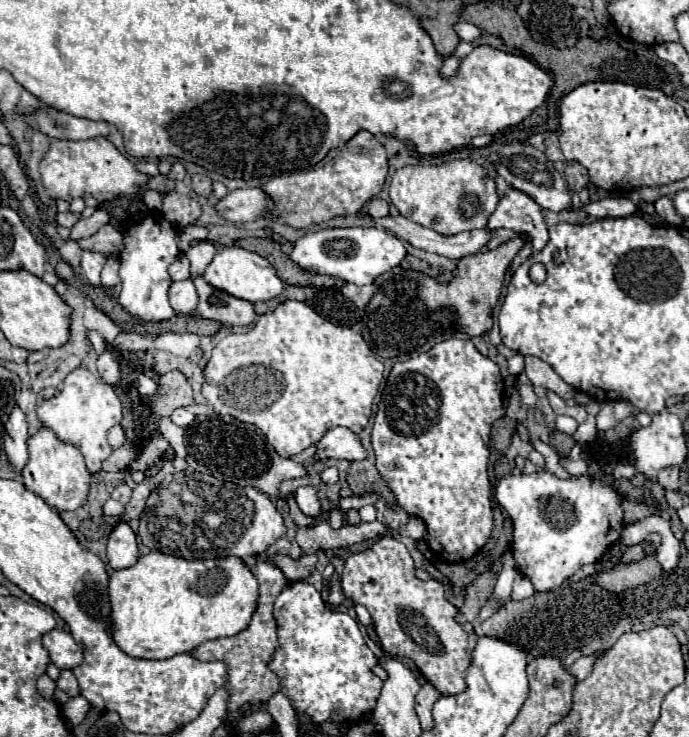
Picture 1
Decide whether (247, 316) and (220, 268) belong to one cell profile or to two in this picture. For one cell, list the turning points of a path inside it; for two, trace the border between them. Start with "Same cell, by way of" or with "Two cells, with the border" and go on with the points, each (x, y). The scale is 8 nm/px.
Two cells, with the border (203, 275), (211, 286), (253, 303)

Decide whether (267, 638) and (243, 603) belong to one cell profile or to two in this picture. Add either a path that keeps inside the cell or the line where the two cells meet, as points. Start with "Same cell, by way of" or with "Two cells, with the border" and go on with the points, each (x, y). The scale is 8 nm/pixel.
Two cells, with the border (190, 653), (197, 646), (203, 644), (203, 642), (234, 636), (249, 626), (254, 609), (257, 607), (258, 598), (258, 582), (250, 571), (249, 563)

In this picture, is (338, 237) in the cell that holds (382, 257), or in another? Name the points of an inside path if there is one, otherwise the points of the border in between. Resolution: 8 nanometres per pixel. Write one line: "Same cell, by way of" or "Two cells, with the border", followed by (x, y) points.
Same cell, by way of (360, 239)

